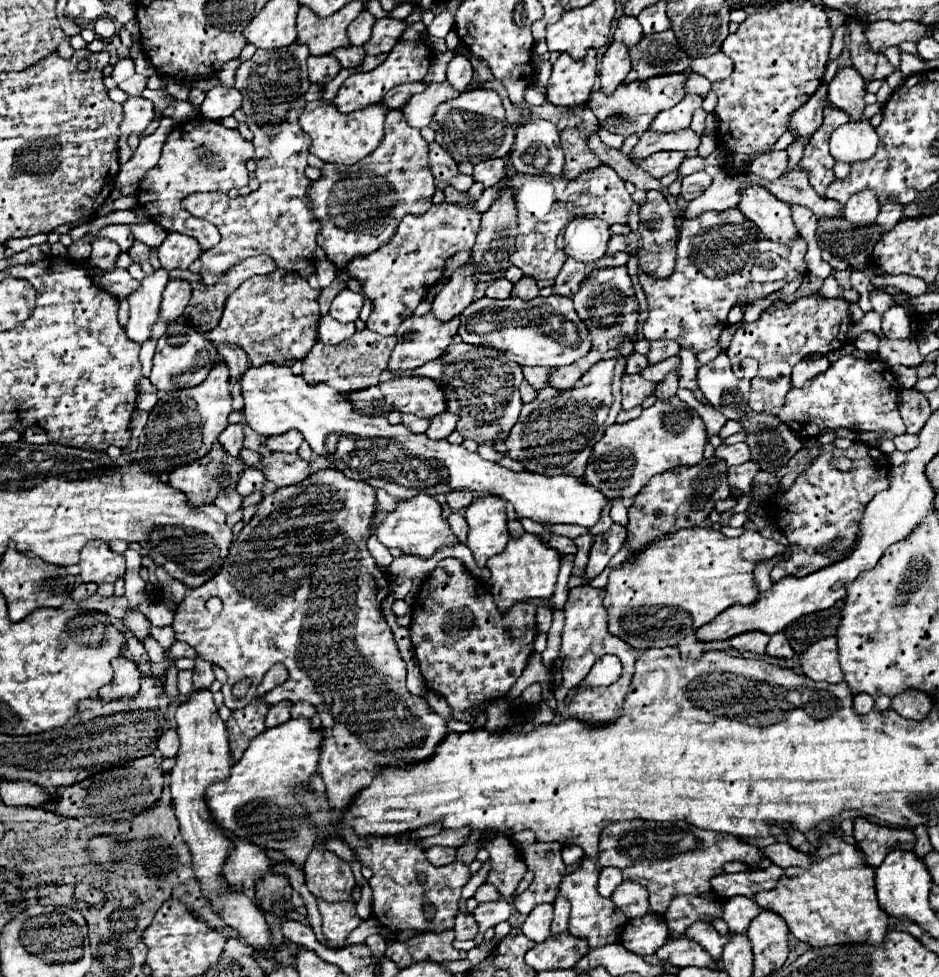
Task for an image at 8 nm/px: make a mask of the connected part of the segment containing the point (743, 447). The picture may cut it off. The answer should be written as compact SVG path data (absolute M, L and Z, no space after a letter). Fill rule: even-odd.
M737 443L737 445L721 445L715 449L715 457L725 461L729 467L731 465L741 465L749 461L749 447L747 443Z

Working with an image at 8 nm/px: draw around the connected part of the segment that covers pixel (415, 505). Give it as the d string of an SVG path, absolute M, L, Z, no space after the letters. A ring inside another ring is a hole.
M417 495L413 499L401 501L399 507L389 513L381 525L375 527L375 533L385 547L397 547L405 555L419 555L423 559L431 559L441 547L453 547L461 543L453 535L449 523L441 517L441 505L429 495Z

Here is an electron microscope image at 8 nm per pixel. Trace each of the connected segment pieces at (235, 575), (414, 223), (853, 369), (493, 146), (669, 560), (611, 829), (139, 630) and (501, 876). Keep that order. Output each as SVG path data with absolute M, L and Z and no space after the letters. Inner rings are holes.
M337 469L315 471L309 475L309 479L305 483L307 485L291 485L291 487L277 489L275 493L261 499L253 519L241 529L241 533L233 541L219 575L215 575L211 581L207 581L205 585L197 587L197 589L189 589L183 603L175 609L173 629L175 629L177 641L187 641L197 651L197 655L201 659L205 659L213 665L219 665L229 675L229 681L221 687L221 693L225 695L225 705L231 711L243 709L245 705L249 705L255 699L255 689L271 665L283 663L287 667L287 671L289 671L287 683L283 683L283 685L275 687L271 693L267 693L265 701L269 705L277 705L279 701L291 701L291 703L309 701L317 709L317 713L321 717L321 727L325 731L325 741L321 745L323 755L319 761L319 771L321 771L321 777L323 777L325 787L327 787L327 797L329 797L331 809L343 811L343 807L347 807L347 803L351 803L351 799L355 799L355 791L361 791L363 787L367 787L367 783L371 783L371 779L375 777L375 771L379 771L379 767L411 767L411 763L419 763L419 759L429 759L429 755L435 753L435 747L445 739L445 735L449 735L449 729L447 729L449 719L443 719L441 715L437 715L423 697L411 695L407 691L407 687L405 687L405 661L401 659L397 645L395 645L395 639L393 639L393 633L381 615L381 603L389 595L389 577L377 567L375 559L371 557L371 553L365 547L367 539L371 537L373 527L375 527L375 523L373 523L373 515L377 511L375 509L375 505L377 505L375 489L365 481L355 481L355 479L345 477ZM211 597L219 597L223 601L223 611L219 615L211 615L205 607L207 599L211 599ZM239 679L251 679L251 687L245 693L245 697L241 697L241 699L233 697L233 693L231 693L231 687Z
M449 203L433 205L421 217L415 217L415 215L403 217L399 227L397 227L397 233L393 235L393 239L387 245L383 245L381 249L377 249L373 255L353 259L349 263L349 267L347 267L347 271L361 285L365 297L373 305L373 311L371 311L371 315L366 321L366 327L371 329L371 331L377 331L379 335L395 335L395 331L399 329L399 323L407 315L413 315L415 307L425 299L429 287L433 287L441 279L445 261L451 255L455 255L457 251L473 247L477 231L479 231L479 221L481 221L481 215L475 213L473 207L465 209L465 207L457 207L457 205L449 205Z
M847 355L835 361L823 375L805 381L803 387L791 387L779 419L801 439L819 437L825 429L889 431L899 435L905 433L905 423L899 415L899 391L899 383L887 363Z
M475 89L461 93L457 99L441 103L433 117L431 129L437 133L435 141L457 161L457 163L479 163L483 159L497 159L509 155L515 143L513 125L505 117L501 97L489 89Z
M693 527L659 539L643 549L635 561L611 571L603 601L609 613L609 633L635 649L673 647L727 607L755 603L759 595L753 579L755 565L785 551L785 545L757 531L729 539L721 531Z
M643 819L611 823L599 837L599 865L619 867L623 879L641 883L651 893L651 911L663 915L677 895L703 895L711 891L711 879L723 873L723 863L745 861L755 867L761 861L759 849L741 843L727 833L705 831L685 821L651 823Z
M129 613L127 617L123 617L123 623L129 625L137 635L149 635L149 621L141 615L141 613Z
M497 835L491 841L487 841L487 851L491 855L489 861L493 863L487 883L495 885L501 897L509 899L515 893L519 881L523 879L527 867L519 857L517 847L505 835Z

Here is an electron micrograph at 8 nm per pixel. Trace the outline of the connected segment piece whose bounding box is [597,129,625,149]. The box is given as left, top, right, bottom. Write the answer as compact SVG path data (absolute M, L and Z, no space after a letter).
M599 129L599 133L597 133L597 135L599 135L599 137L601 137L601 141L603 141L607 147L611 147L611 149L621 149L623 139L625 139L625 137L621 137L621 135L609 133L607 129Z

